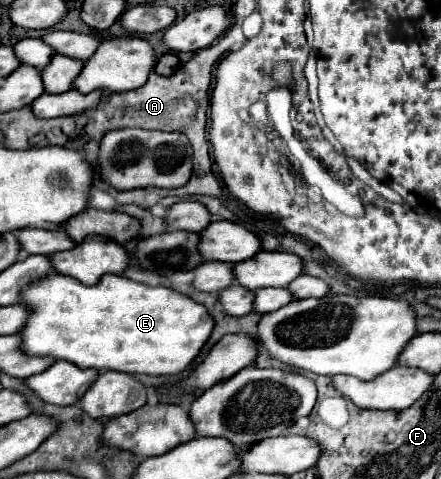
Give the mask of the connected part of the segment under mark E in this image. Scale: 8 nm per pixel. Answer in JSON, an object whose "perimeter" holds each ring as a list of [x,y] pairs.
{"perimeter":[[[49,274],[43,282],[35,282],[23,292],[23,302],[31,308],[31,318],[21,330],[23,350],[31,356],[53,356],[57,360],[67,360],[79,368],[97,368],[97,370],[119,370],[129,374],[147,374],[147,372],[175,372],[181,374],[187,370],[193,360],[199,356],[207,338],[211,336],[211,316],[207,308],[189,296],[165,288],[165,286],[147,286],[125,276],[105,274],[99,284],[85,286],[79,280],[63,274]]]}

